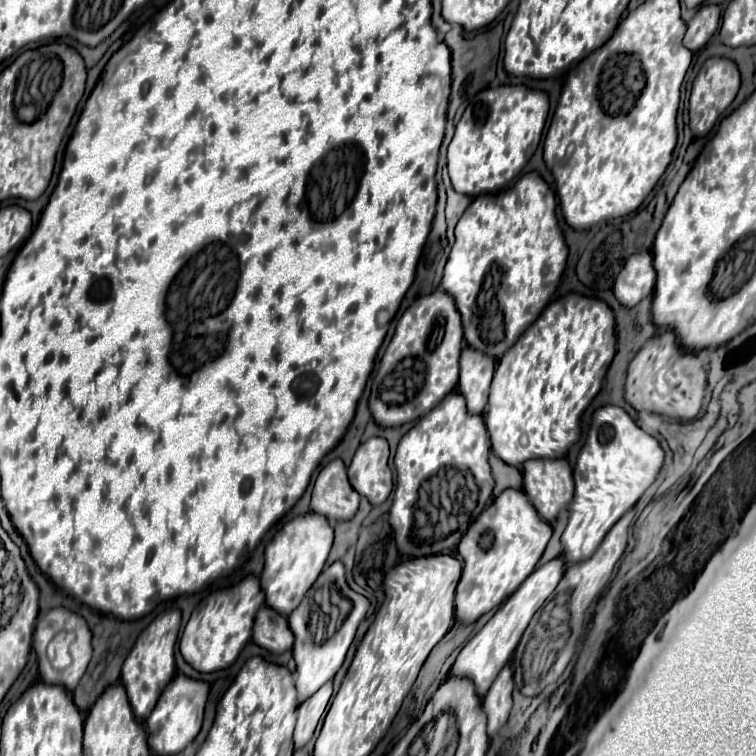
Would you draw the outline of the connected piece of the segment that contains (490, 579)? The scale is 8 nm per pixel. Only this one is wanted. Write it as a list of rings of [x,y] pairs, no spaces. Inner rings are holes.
[[[505,489],[475,519],[475,523],[469,527],[469,531],[463,535],[463,539],[457,545],[457,555],[463,559],[463,575],[461,575],[461,581],[457,585],[457,593],[455,593],[455,617],[457,617],[457,621],[461,621],[463,625],[471,625],[481,615],[485,615],[487,611],[499,607],[505,599],[509,599],[509,595],[513,595],[517,591],[517,587],[535,571],[535,565],[541,559],[549,539],[551,539],[551,525],[537,515],[537,511],[529,503],[527,495],[523,491],[517,491],[517,489]],[[481,539],[493,539],[493,545],[485,551],[479,545]]]

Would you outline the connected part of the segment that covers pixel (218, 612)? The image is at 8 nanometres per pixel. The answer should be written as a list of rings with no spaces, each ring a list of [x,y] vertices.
[[[253,575],[237,583],[235,587],[219,591],[217,595],[203,601],[191,613],[191,619],[187,621],[183,637],[179,641],[179,651],[183,659],[199,673],[215,673],[215,671],[227,669],[237,659],[245,643],[251,639],[253,619],[259,607],[263,605],[263,601],[265,601],[265,595],[261,591],[259,579]]]

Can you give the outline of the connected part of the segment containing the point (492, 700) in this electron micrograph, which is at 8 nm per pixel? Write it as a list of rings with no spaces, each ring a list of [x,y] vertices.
[[[505,665],[483,699],[483,709],[489,719],[487,725],[489,737],[495,737],[499,729],[507,723],[511,713],[511,693],[513,693],[513,671],[509,665]]]

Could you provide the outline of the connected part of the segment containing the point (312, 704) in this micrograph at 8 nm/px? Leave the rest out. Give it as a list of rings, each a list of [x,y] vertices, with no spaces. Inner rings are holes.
[[[325,683],[315,695],[311,695],[305,703],[299,705],[297,713],[299,713],[299,719],[297,719],[297,727],[295,727],[295,749],[301,749],[309,743],[309,739],[313,737],[315,733],[315,727],[329,703],[329,697],[333,693],[333,683]]]

